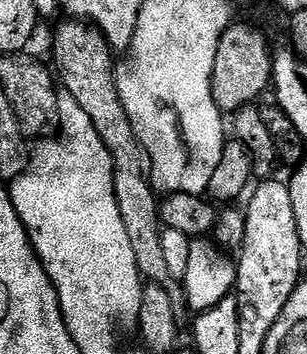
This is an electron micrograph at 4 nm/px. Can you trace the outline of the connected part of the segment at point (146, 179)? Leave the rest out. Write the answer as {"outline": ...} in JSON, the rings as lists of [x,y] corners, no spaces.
{"outline":[[[65,19],[62,22],[53,37],[52,64],[55,66],[56,80],[60,88],[71,94],[75,103],[83,107],[83,111],[87,111],[91,123],[95,123],[95,131],[99,131],[99,139],[103,139],[111,155],[119,215],[123,215],[125,234],[127,239],[131,239],[131,251],[135,251],[135,263],[142,278],[146,282],[163,287],[163,291],[167,291],[171,299],[171,307],[175,307],[175,315],[179,319],[184,318],[187,313],[185,287],[182,282],[173,278],[163,256],[159,197],[147,168],[145,148],[135,135],[135,127],[131,127],[131,119],[127,119],[127,111],[119,99],[115,60],[113,61],[115,50],[96,25],[76,19]]]}

